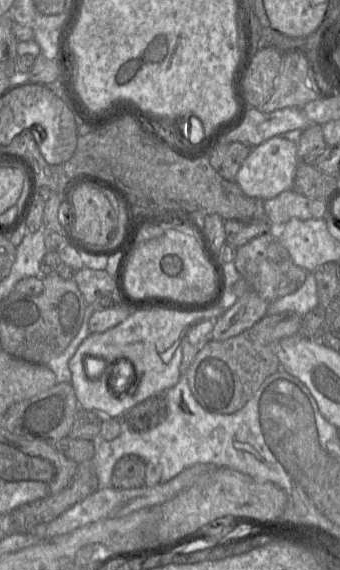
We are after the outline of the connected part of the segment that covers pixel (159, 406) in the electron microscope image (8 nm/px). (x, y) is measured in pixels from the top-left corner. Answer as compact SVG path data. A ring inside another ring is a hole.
M158 392L138 402L117 418L121 425L135 431L149 431L168 415L166 392Z

